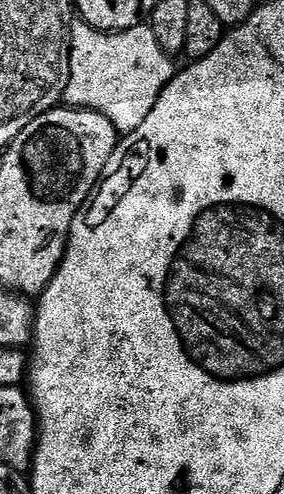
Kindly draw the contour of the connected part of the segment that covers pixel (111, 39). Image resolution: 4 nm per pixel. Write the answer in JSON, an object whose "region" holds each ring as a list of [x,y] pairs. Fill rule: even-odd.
{"region":[[[77,21],[69,32],[71,73],[64,102],[70,107],[103,113],[122,136],[127,136],[155,109],[155,101],[174,77],[174,60],[155,41],[148,25],[138,25],[126,31],[97,31],[90,23]]]}

